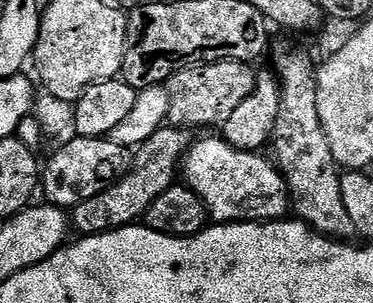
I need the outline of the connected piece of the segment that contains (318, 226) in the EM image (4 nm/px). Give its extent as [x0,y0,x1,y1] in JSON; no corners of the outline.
[270,43,356,241]

